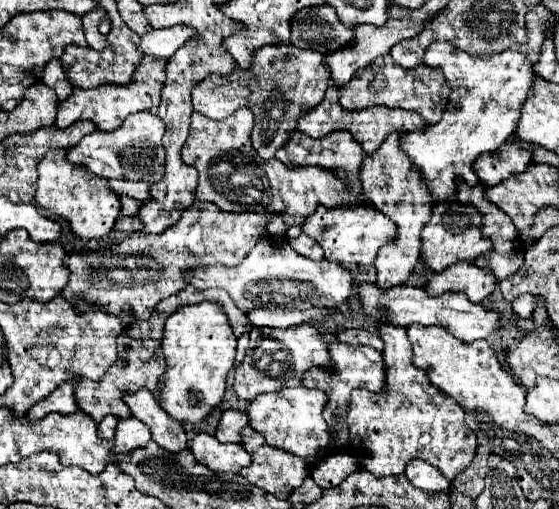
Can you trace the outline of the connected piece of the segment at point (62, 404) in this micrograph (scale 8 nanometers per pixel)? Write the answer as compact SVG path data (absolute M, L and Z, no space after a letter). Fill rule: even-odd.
M65 382L59 388L55 388L55 392L49 394L43 402L37 402L29 410L27 416L31 420L37 420L37 418L43 418L43 414L49 414L49 412L71 414L75 410L77 410L77 406L75 406L75 398L73 398L73 384L71 382Z

